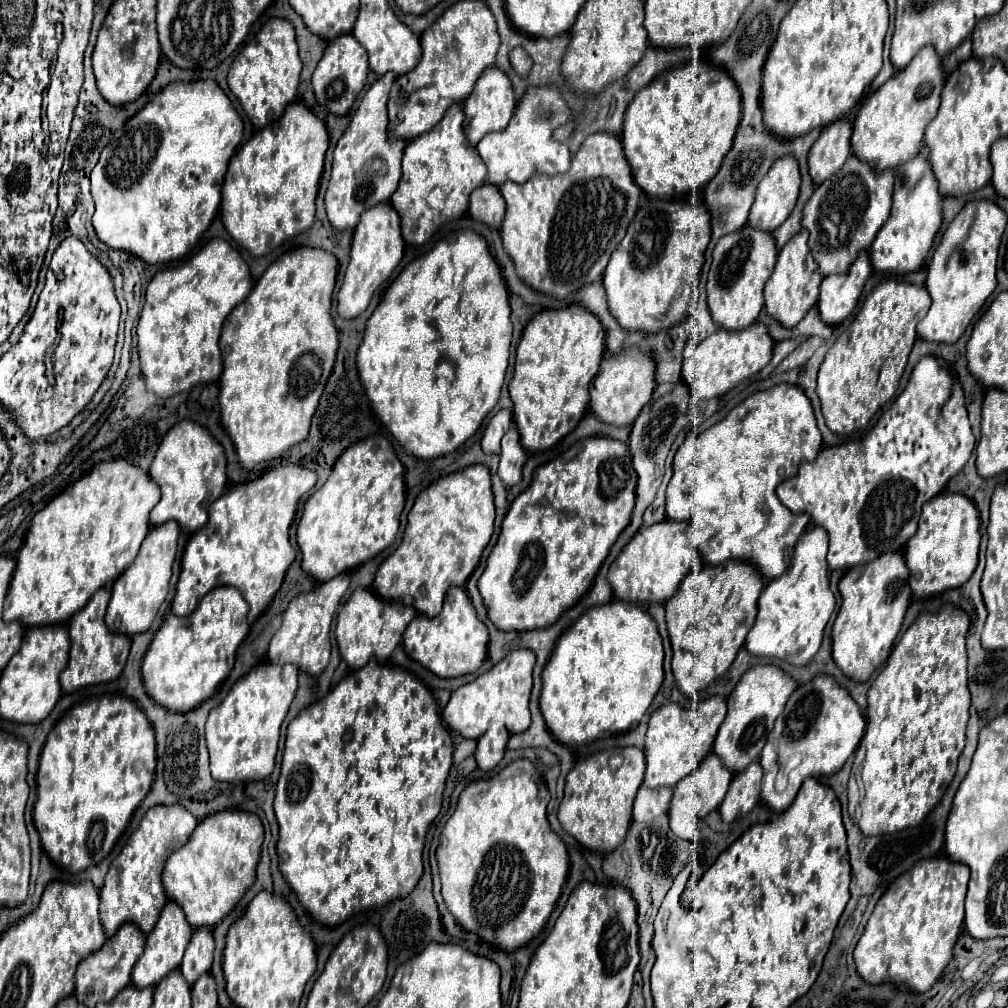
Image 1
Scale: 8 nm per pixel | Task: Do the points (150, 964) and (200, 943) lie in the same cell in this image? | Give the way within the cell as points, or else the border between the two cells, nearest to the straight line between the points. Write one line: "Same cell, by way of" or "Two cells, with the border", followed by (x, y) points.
Two cells, with the border (180, 968), (187, 945), (191, 942), (191, 937), (194, 933), (194, 928)

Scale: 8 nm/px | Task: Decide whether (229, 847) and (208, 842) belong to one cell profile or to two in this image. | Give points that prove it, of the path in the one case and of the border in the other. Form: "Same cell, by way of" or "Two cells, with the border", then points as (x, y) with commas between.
Same cell, by way of (219, 844)

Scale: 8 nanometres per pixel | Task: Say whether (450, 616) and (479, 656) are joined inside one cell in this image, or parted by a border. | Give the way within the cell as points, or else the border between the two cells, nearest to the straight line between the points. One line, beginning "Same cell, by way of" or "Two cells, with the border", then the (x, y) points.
Same cell, by way of (468, 648)

